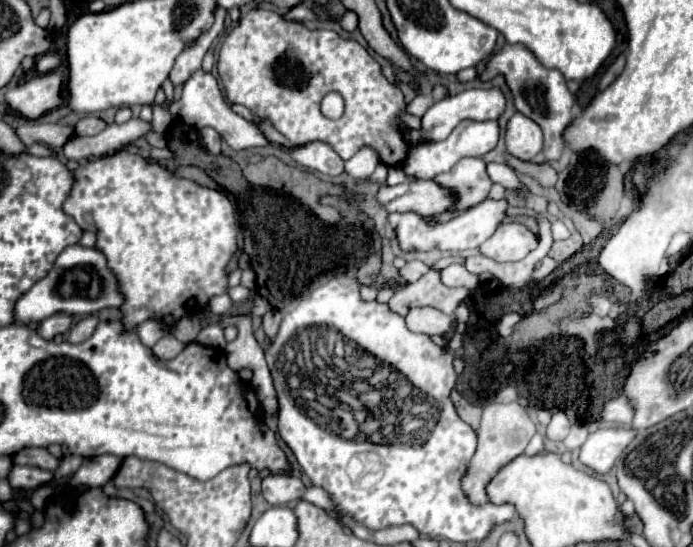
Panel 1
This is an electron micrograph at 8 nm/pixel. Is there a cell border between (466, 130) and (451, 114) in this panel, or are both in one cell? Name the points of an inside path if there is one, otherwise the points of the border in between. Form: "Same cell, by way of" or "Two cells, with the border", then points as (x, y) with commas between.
Two cells, with the border (432, 142), (443, 141), (443, 139), (449, 137), (453, 129), (461, 121), (481, 122), (497, 120)

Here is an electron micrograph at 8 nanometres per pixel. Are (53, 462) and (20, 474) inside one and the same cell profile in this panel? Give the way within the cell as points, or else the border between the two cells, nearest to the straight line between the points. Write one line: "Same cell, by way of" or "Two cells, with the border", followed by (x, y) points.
Two cells, with the border (14, 465), (30, 465), (33, 467), (38, 467), (39, 469), (46, 469), (47, 471), (54, 472)

